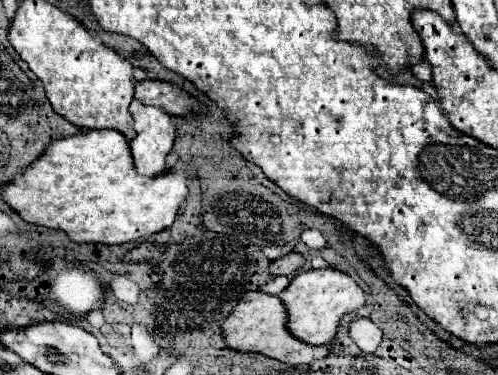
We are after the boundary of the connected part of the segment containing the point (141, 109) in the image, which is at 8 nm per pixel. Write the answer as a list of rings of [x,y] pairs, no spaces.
[[[139,100],[131,102],[131,116],[137,132],[129,144],[135,170],[153,178],[165,172],[165,158],[175,140],[175,126],[167,112],[161,112],[155,106],[145,106]]]

